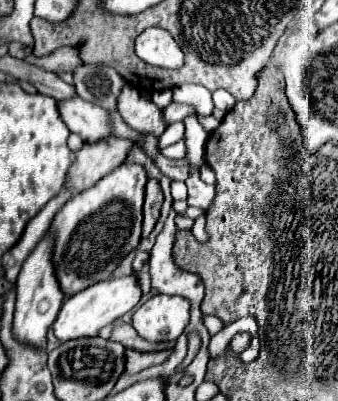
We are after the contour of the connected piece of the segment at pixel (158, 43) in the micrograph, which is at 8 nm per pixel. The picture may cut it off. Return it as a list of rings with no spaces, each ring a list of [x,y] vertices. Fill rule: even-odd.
[[[148,28],[138,36],[136,54],[144,62],[160,68],[180,68],[184,60],[176,40],[160,28]]]

